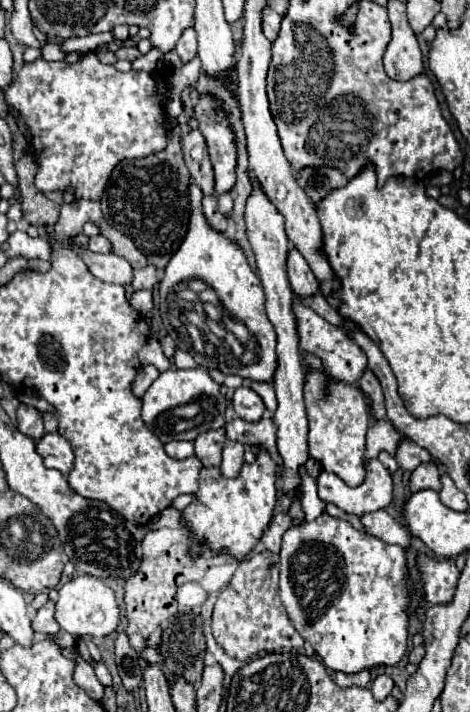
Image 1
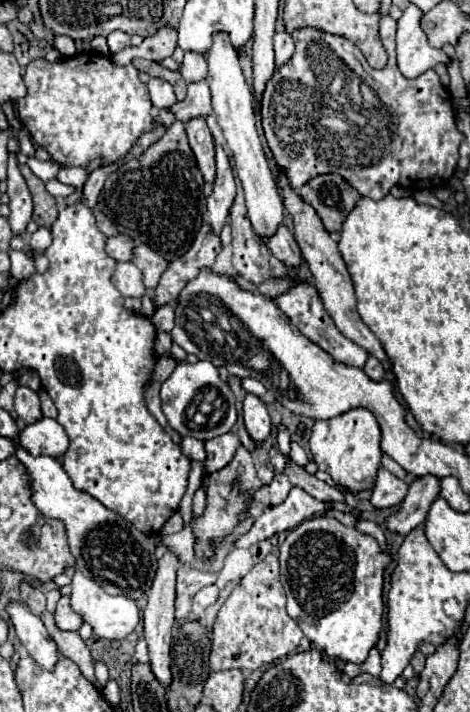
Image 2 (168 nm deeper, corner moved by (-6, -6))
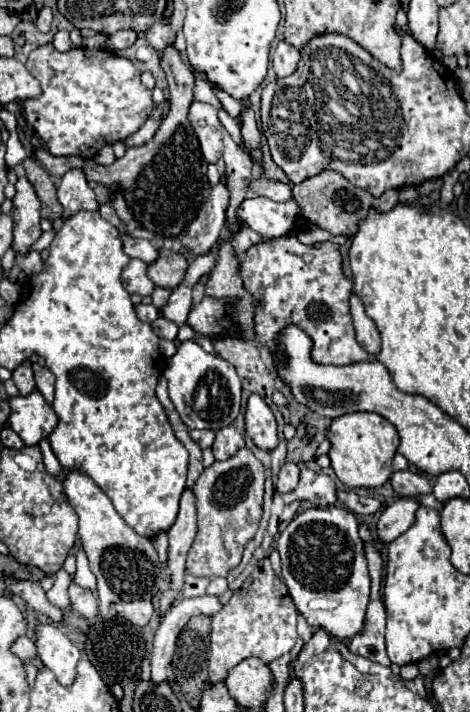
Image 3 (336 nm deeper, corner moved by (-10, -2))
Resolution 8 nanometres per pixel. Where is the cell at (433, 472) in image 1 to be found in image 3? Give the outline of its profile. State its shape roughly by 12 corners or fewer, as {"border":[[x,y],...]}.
{"border":[[400,498],[378,520],[380,540],[390,544],[416,522],[420,502]]}

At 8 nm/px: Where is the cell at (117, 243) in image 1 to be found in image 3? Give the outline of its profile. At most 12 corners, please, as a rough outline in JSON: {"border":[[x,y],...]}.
{"border":[[160,248],[148,264],[148,278],[162,288],[176,288],[188,260]]}

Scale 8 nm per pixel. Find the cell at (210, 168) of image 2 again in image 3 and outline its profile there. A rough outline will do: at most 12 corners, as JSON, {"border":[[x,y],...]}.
{"border":[[194,100],[188,118],[206,162],[222,156],[216,108]]}

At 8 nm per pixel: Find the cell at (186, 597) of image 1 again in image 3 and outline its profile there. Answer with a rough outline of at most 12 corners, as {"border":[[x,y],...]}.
{"border":[[212,578],[206,594],[220,596],[228,590],[226,578]]}

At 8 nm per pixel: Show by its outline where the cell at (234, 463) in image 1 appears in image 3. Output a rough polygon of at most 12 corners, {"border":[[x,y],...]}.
{"border":[[248,448],[192,488],[188,572],[240,564],[262,518],[264,466]]}

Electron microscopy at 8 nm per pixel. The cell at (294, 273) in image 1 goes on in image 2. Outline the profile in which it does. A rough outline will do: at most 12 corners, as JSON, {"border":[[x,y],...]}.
{"border":[[286,224],[276,236],[262,240],[286,266],[296,268],[302,260]]}

